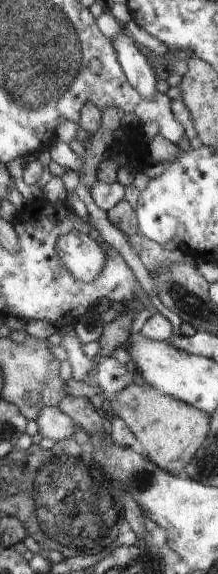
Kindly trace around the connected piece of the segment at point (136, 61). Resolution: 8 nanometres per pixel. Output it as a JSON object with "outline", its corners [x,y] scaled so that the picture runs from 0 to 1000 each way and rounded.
{"outline":[[[564,51],[514,71],[537,91],[537,106],[550,106],[555,120],[628,162],[665,172],[693,172],[725,162],[711,127],[683,117],[683,106],[647,96],[647,89],[619,82],[610,66]]]}

